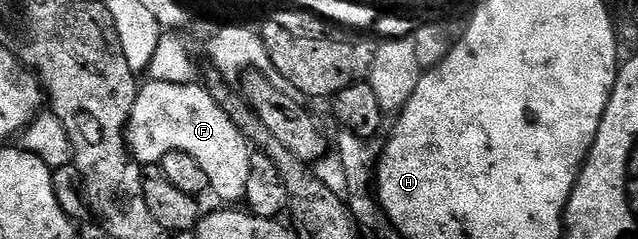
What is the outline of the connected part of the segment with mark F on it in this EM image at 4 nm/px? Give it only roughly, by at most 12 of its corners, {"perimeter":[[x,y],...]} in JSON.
{"perimeter":[[195,82],[137,90],[136,162],[181,151],[211,194],[243,200],[250,144]]}

